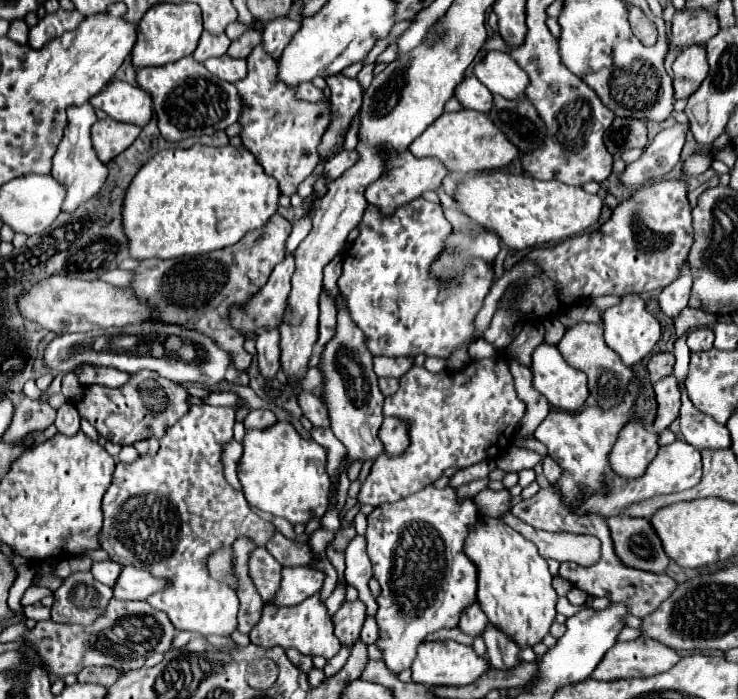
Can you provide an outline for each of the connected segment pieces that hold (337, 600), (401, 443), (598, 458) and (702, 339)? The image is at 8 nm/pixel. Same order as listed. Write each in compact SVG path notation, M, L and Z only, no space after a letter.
M336 585L331 596L326 600L325 605L328 615L332 617L345 600L346 590L341 585Z
M384 418L384 424L380 428L380 440L388 456L396 456L408 448L410 434L406 426L408 422L402 418Z
M634 376L628 382L626 396L614 408L602 410L598 406L588 406L580 412L562 412L562 410L550 412L542 420L542 424L536 428L534 438L540 440L542 444L546 444L548 454L562 468L562 476L554 482L554 486L558 488L562 502L574 514L578 514L578 516L598 514L602 518L620 516L630 504L642 502L642 500L652 498L656 494L682 492L682 490L688 490L700 482L700 478L702 478L700 452L682 440L676 440L668 446L660 446L656 458L648 464L646 472L640 478L622 478L616 472L612 472L608 454L612 450L614 440L618 438L620 428L632 416L638 396L640 396L640 386Z
M696 328L688 334L686 344L692 352L702 352L702 350L710 350L714 342L714 332L712 328Z

